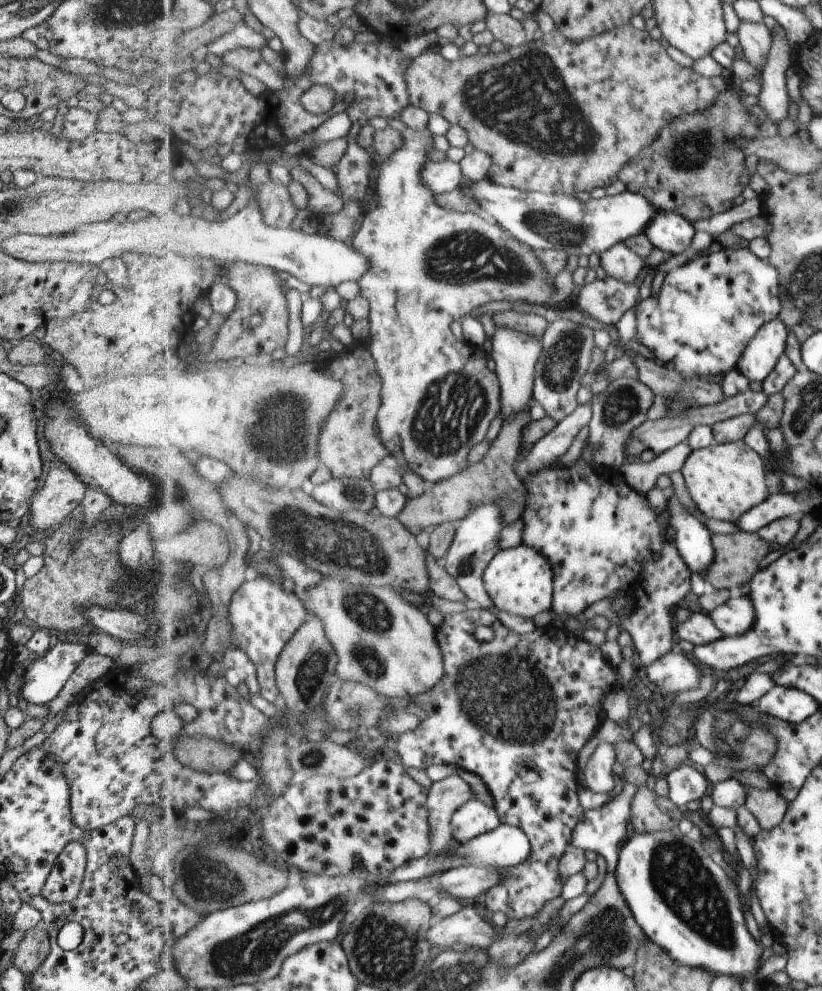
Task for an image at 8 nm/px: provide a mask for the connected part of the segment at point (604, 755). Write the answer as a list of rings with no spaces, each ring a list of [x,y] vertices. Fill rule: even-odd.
[[[601,743],[582,771],[584,786],[602,794],[619,791],[620,785],[614,774],[616,762],[618,762],[618,750],[614,743]]]

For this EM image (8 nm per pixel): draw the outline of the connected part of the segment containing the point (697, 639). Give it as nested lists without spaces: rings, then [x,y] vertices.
[[[707,612],[693,613],[689,620],[680,625],[677,629],[678,638],[695,646],[712,645],[726,636]]]

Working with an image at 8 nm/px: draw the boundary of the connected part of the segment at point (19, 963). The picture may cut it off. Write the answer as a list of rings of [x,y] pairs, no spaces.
[[[33,927],[24,932],[13,957],[13,966],[25,974],[34,974],[47,958],[50,949],[49,935],[44,928]]]

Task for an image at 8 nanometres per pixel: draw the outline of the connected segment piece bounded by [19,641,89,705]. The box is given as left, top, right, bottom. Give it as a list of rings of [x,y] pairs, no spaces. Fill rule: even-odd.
[[[58,641],[58,643],[52,646],[52,648],[49,648],[44,655],[36,658],[36,660],[24,670],[24,676],[22,676],[24,680],[22,680],[19,698],[23,704],[49,705],[51,701],[58,697],[60,690],[62,690],[64,684],[72,677],[76,668],[84,661],[88,652],[88,646],[84,644]]]

